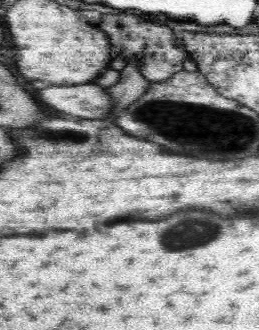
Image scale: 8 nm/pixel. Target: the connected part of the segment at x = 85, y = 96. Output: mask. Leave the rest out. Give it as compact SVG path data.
M97 84L49 86L33 93L41 105L57 115L71 114L91 120L107 119L107 114L113 110L111 96Z

